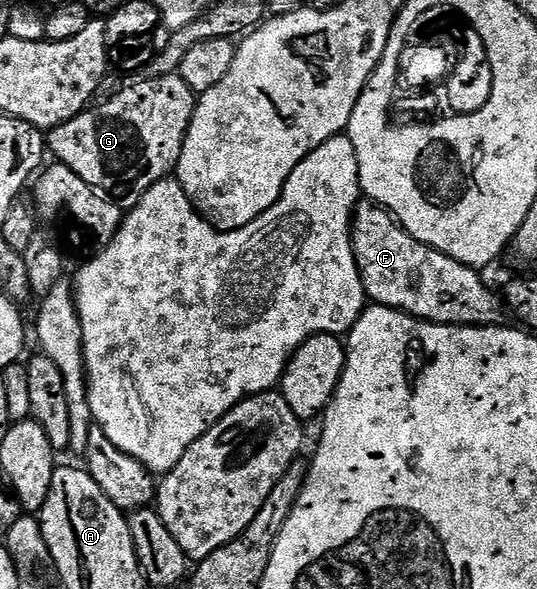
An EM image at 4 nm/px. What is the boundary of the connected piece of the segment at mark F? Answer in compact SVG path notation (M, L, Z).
M361 200L352 215L352 247L358 264L360 279L369 303L411 314L422 322L437 322L443 326L503 326L509 321L504 299L484 283L479 269L467 266L410 236L403 226L384 209L371 200Z

